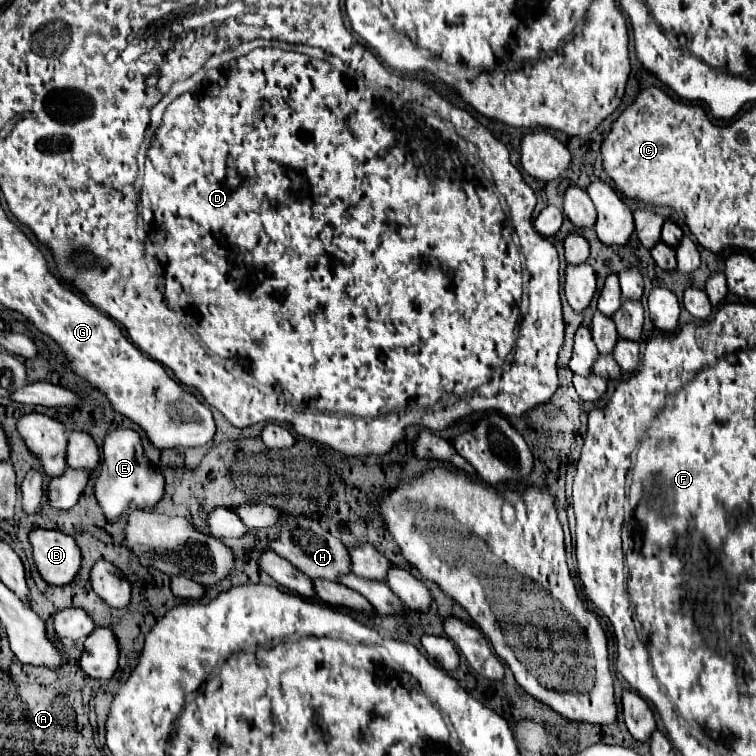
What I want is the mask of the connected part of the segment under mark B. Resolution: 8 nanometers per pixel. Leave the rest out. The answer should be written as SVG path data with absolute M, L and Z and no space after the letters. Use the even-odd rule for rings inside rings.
M34 529L34 531L30 531L30 543L34 547L36 567L38 567L40 575L44 577L44 581L48 581L50 585L70 583L76 577L76 573L80 571L82 551L72 535L66 535L56 529Z

